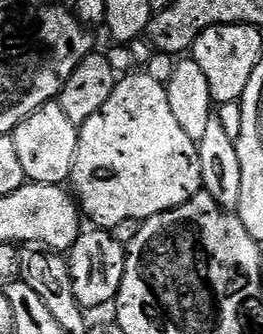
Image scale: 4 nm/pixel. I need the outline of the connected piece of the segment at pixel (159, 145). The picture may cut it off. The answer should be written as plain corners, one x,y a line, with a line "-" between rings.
133,72
117,83
111,100
79,127
77,151
73,161
71,190
94,227
112,228
122,220
145,219
181,206
196,194
202,193
201,165
197,142
183,130
179,120
171,113
171,100
167,100
165,83
151,80
144,72

